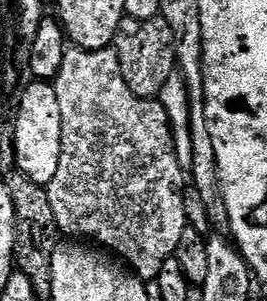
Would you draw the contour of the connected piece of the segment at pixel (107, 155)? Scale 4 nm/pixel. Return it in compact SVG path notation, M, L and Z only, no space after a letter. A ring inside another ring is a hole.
M110 47L100 50L67 48L63 55L63 62L60 63L59 73L52 80L52 84L56 91L56 103L60 105L60 123L62 124L58 170L51 179L50 184L45 186L47 199L51 205L53 224L60 232L74 237L70 239L81 239L83 242L93 243L95 246L101 247L107 254L113 255L119 262L125 263L129 272L133 273L139 281L154 283L160 275L160 269L164 266L164 261L173 258L177 254L178 244L182 241L182 234L187 232L188 229L186 209L182 206L181 197L184 172L177 163L174 145L171 142L170 123L164 107L158 99L137 97L131 92L122 78L118 57L115 55L113 48Z

